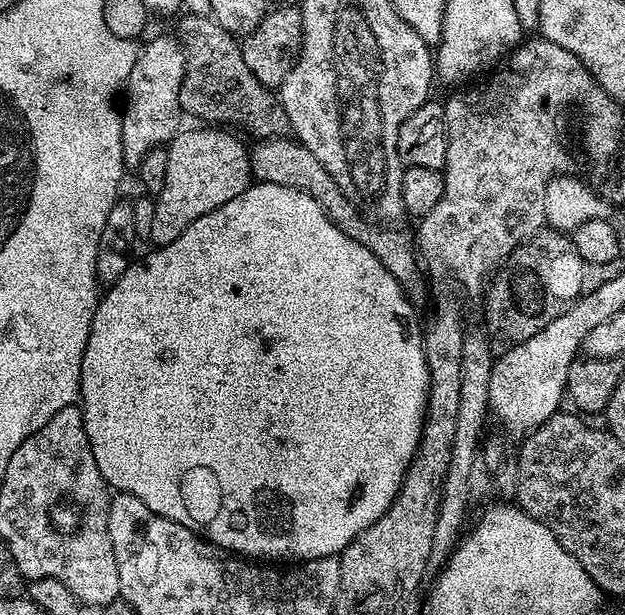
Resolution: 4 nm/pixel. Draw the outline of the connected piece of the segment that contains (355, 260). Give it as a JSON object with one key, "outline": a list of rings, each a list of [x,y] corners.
{"outline":[[[255,182],[248,189],[244,189],[244,193],[232,197],[232,201],[220,205],[220,209],[212,209],[212,213],[204,213],[204,217],[196,217],[196,221],[192,221],[192,225],[188,225],[184,233],[176,237],[176,241],[163,247],[150,249],[143,259],[135,258],[130,268],[115,283],[109,284],[99,298],[98,307],[92,317],[92,329],[88,337],[88,345],[84,349],[80,373],[82,382],[80,410],[84,429],[88,433],[88,445],[92,449],[92,457],[96,457],[96,469],[100,469],[102,480],[105,481],[107,488],[144,501],[144,505],[148,505],[152,513],[160,513],[160,517],[168,517],[188,529],[197,531],[203,539],[239,557],[249,557],[254,561],[305,561],[341,556],[342,550],[357,535],[364,533],[364,529],[372,526],[392,505],[392,501],[398,496],[398,491],[402,487],[406,470],[414,460],[414,454],[418,452],[422,423],[426,420],[426,398],[430,392],[430,374],[424,350],[424,331],[421,326],[418,328],[418,315],[414,311],[417,311],[415,304],[406,298],[406,293],[398,284],[398,279],[392,277],[392,273],[388,273],[388,269],[384,269],[384,265],[380,265],[378,258],[364,245],[360,245],[360,241],[348,237],[348,233],[341,231],[326,216],[324,209],[320,209],[320,205],[316,205],[316,201],[308,197],[308,193],[295,187]]]}

